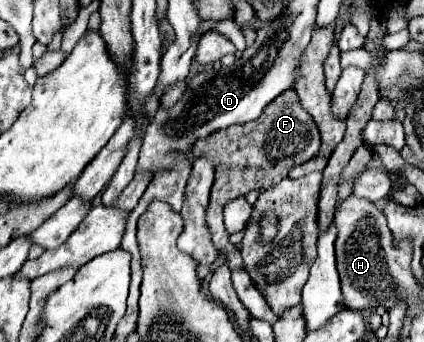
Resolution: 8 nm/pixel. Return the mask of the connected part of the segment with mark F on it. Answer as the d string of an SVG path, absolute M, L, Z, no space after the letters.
M294 90L282 92L282 96L274 98L258 120L250 124L236 124L224 130L216 130L206 138L200 138L194 144L194 156L206 156L216 166L216 176L210 192L210 204L206 210L206 224L212 232L212 242L218 250L226 252L230 270L242 270L242 256L234 244L228 242L228 232L222 222L222 208L228 200L238 196L246 196L250 190L268 188L270 184L278 184L278 180L286 178L288 170L296 164L302 164L314 157L320 149L320 134L317 125L298 102Z

